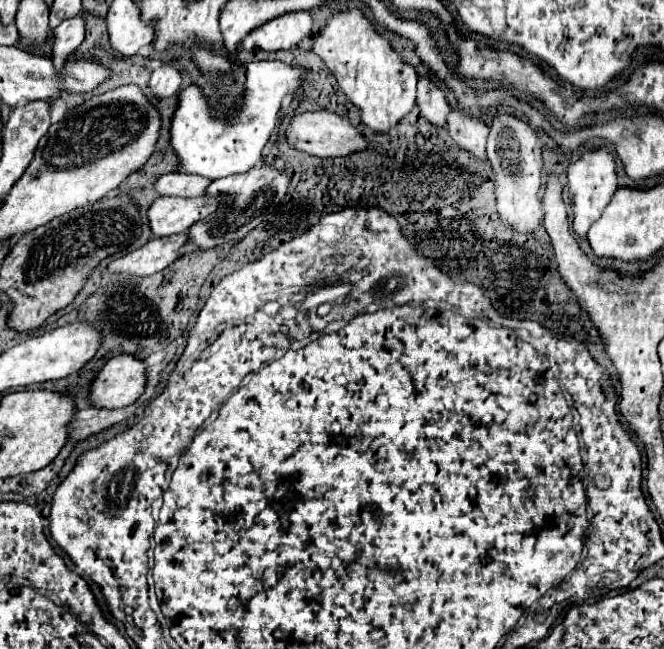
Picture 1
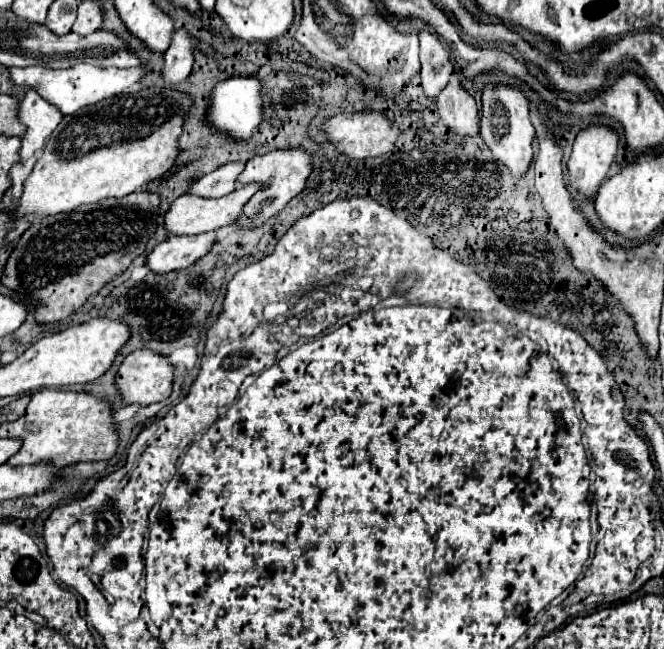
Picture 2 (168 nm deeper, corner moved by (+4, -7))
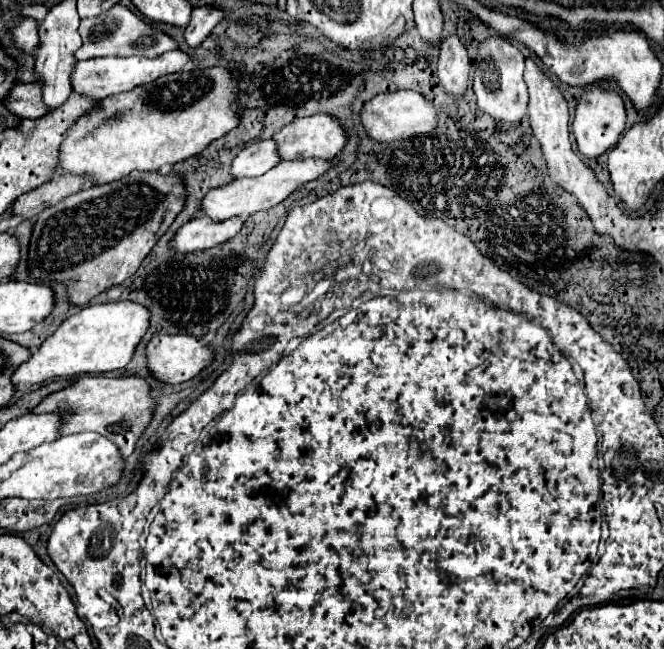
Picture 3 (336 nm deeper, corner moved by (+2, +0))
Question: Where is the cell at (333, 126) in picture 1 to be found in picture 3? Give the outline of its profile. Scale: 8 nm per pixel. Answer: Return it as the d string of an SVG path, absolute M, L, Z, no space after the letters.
M399 89L399 91L377 95L371 101L367 101L363 107L363 113L361 113L361 121L363 121L369 137L373 137L375 141L381 141L381 143L397 141L397 139L407 139L407 137L415 137L421 133L429 133L431 129L435 129L437 127L437 109L419 91Z

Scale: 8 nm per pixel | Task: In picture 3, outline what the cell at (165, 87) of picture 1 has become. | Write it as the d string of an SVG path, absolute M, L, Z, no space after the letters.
M213 5L195 7L193 9L193 17L191 17L189 25L185 27L185 41L187 41L187 45L197 47L213 31L213 27L223 17L225 17L225 11L221 7L213 7Z

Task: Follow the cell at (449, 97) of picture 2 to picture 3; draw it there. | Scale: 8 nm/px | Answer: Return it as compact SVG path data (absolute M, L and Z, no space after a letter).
M445 35L439 49L439 81L441 87L453 95L463 95L469 79L467 47L457 35Z

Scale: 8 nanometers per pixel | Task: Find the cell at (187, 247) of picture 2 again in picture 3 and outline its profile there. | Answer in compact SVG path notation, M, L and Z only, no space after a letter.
M207 215L191 219L185 223L175 239L171 241L173 249L179 249L181 253L189 253L193 249L209 249L215 245L221 245L229 241L233 235L237 235L243 227L243 219L231 217L225 221L215 221Z

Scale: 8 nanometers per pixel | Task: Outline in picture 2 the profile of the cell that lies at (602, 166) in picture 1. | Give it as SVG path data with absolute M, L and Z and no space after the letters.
M589 126L589 128L585 128L583 132L577 134L575 144L573 144L573 154L567 162L567 182L571 186L577 186L577 190L585 198L595 198L597 196L603 180L607 178L609 166L615 158L617 142L619 142L619 136L605 126Z

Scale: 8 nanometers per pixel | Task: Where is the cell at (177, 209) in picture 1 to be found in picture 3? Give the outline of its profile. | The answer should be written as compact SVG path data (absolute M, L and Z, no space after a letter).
M295 159L295 161L281 161L275 169L269 169L265 175L261 177L241 177L235 179L233 183L213 189L203 197L203 205L199 211L201 215L211 215L215 219L227 219L227 217L243 217L247 219L249 215L261 211L261 209L271 209L275 205L279 205L283 199L287 199L299 185L315 181L317 177L321 177L325 171L329 171L335 165L335 159Z

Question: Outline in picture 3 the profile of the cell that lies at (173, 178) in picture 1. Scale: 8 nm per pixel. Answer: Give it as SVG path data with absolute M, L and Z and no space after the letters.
M257 141L245 147L233 161L231 173L239 177L259 177L280 163L277 143L275 141Z

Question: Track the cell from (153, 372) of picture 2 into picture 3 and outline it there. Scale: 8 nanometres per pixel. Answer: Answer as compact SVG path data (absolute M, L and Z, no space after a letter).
M155 335L147 347L149 369L165 383L189 381L213 359L211 345L191 335Z

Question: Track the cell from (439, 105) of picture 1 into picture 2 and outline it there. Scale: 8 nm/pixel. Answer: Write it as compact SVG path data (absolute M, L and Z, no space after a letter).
M421 32L419 42L421 42L421 88L429 100L435 100L451 78L453 72L451 54L441 44L437 34Z

